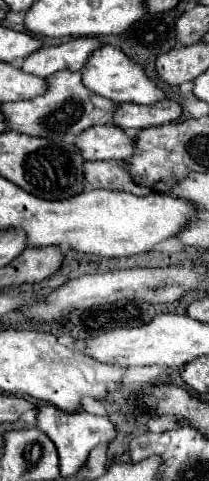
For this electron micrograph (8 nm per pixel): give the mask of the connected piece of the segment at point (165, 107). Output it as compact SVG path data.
M159 101L155 105L135 105L135 103L121 103L115 111L113 123L123 129L147 129L157 127L163 123L173 123L181 117L183 109L177 101Z

